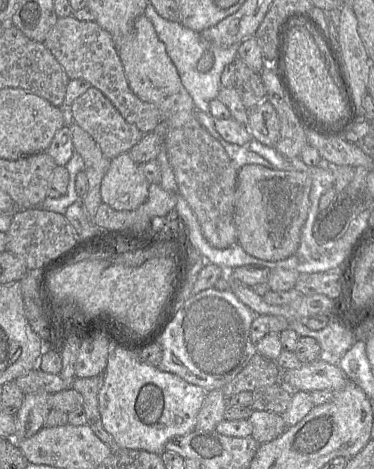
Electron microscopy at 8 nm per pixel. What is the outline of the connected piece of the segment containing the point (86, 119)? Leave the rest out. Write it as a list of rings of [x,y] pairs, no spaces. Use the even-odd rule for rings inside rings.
[[[91,86],[71,105],[73,122],[85,130],[98,144],[102,153],[109,160],[127,153],[136,145],[144,134],[133,124],[128,123],[111,101],[98,89]]]

